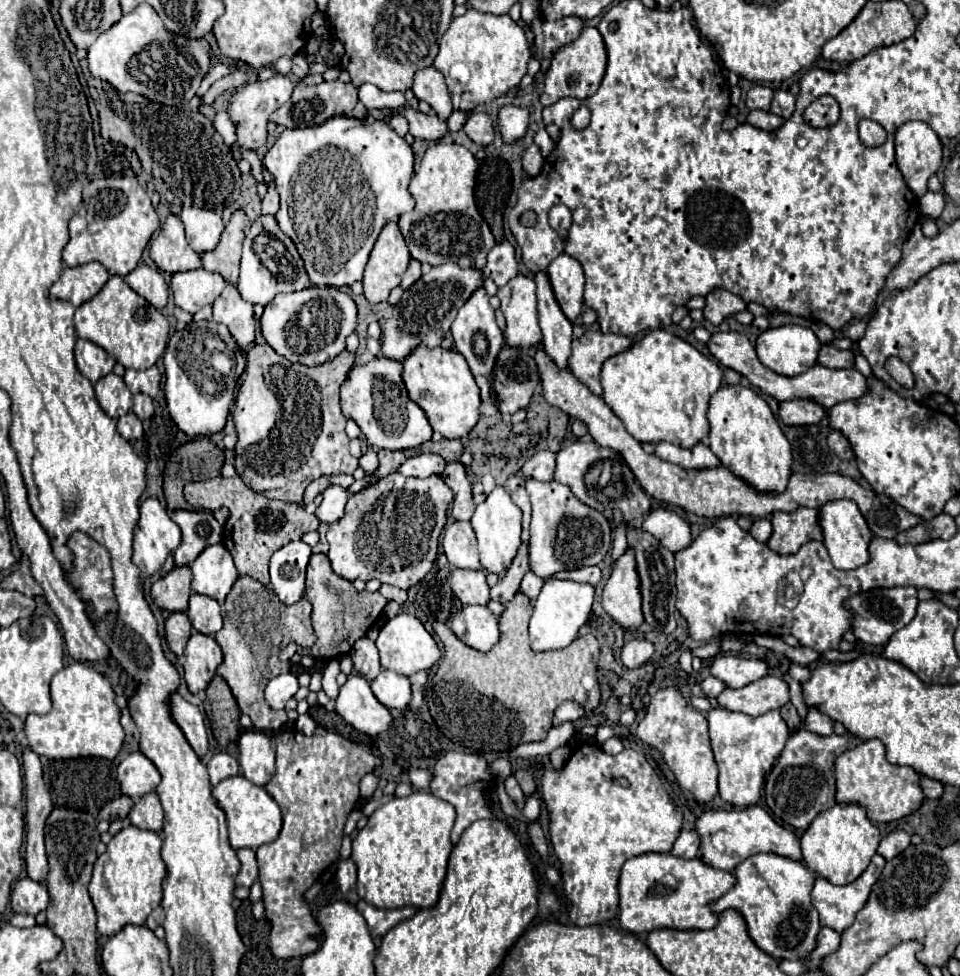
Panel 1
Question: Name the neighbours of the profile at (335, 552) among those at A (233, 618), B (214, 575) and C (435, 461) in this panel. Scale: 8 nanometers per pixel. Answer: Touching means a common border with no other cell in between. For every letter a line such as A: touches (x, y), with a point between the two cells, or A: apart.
A: apart
B: apart
C: touches (417, 476)

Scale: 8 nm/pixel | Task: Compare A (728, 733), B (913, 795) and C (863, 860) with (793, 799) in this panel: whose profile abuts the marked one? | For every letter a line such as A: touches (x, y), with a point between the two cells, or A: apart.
A: touches (774, 765)
B: touches (833, 769)
C: touches (818, 814)

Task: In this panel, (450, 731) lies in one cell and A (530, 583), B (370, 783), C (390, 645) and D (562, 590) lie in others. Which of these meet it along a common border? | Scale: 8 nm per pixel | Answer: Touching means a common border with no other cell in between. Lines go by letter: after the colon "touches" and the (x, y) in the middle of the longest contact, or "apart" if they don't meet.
A: touches (526, 597)
B: apart
C: touches (440, 648)
D: touches (529, 640)

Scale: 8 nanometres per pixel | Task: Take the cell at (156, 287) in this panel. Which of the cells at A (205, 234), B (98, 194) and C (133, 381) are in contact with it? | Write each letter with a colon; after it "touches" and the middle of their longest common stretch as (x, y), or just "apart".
A: apart
B: touches (134, 269)
C: apart

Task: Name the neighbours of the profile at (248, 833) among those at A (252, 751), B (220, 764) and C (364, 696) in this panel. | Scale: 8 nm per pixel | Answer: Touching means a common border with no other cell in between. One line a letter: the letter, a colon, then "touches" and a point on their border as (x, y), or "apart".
A: touches (250, 780)
B: touches (225, 778)
C: apart

